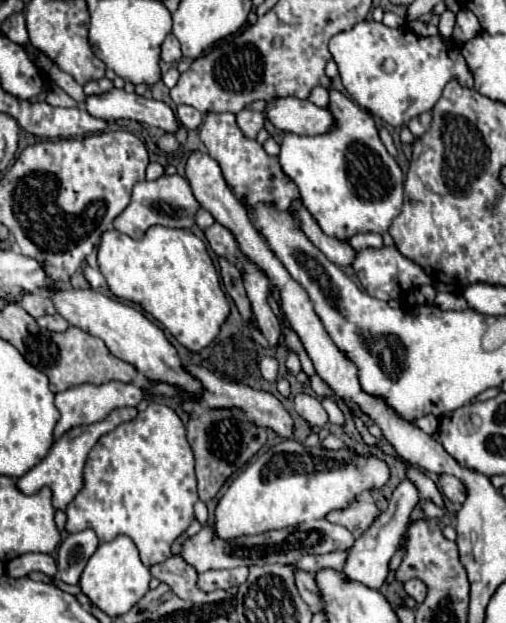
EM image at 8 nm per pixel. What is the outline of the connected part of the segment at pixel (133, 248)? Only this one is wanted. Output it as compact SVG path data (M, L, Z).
M154 225L136 241L110 229L102 235L98 265L110 291L118 299L140 305L190 351L202 351L208 347L230 315L230 303L220 289L216 267L206 253L206 245L192 231Z

